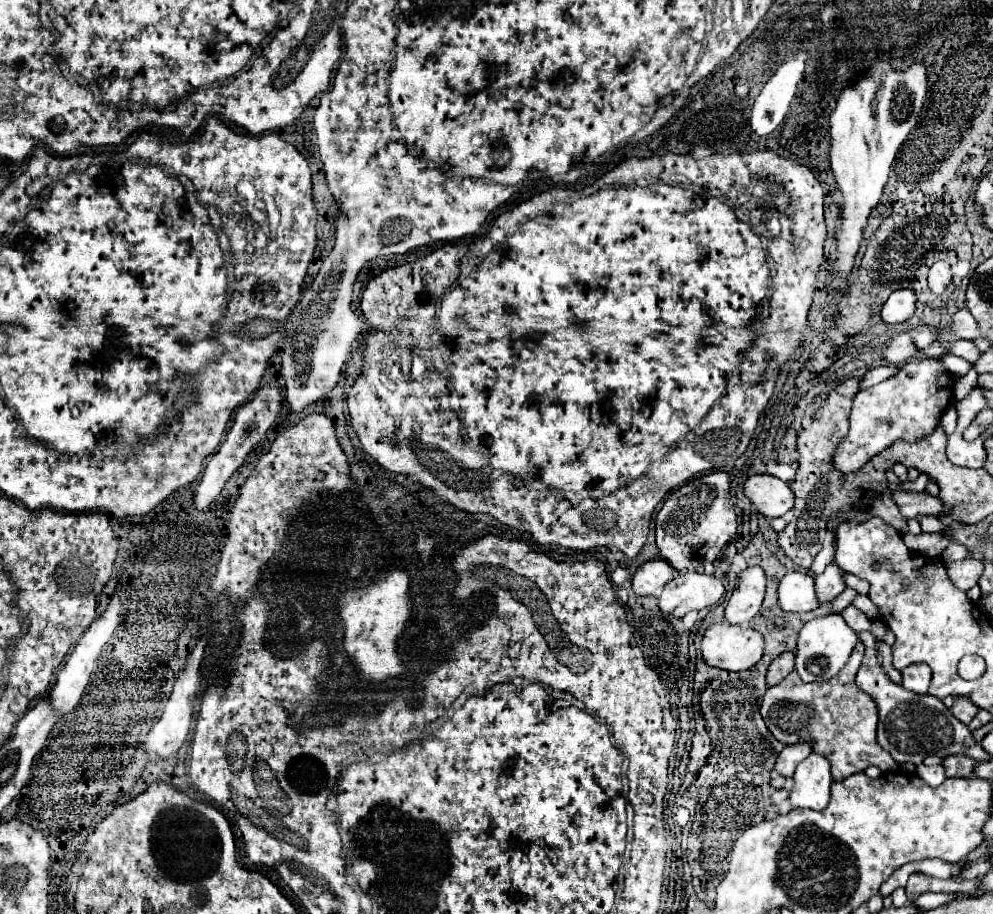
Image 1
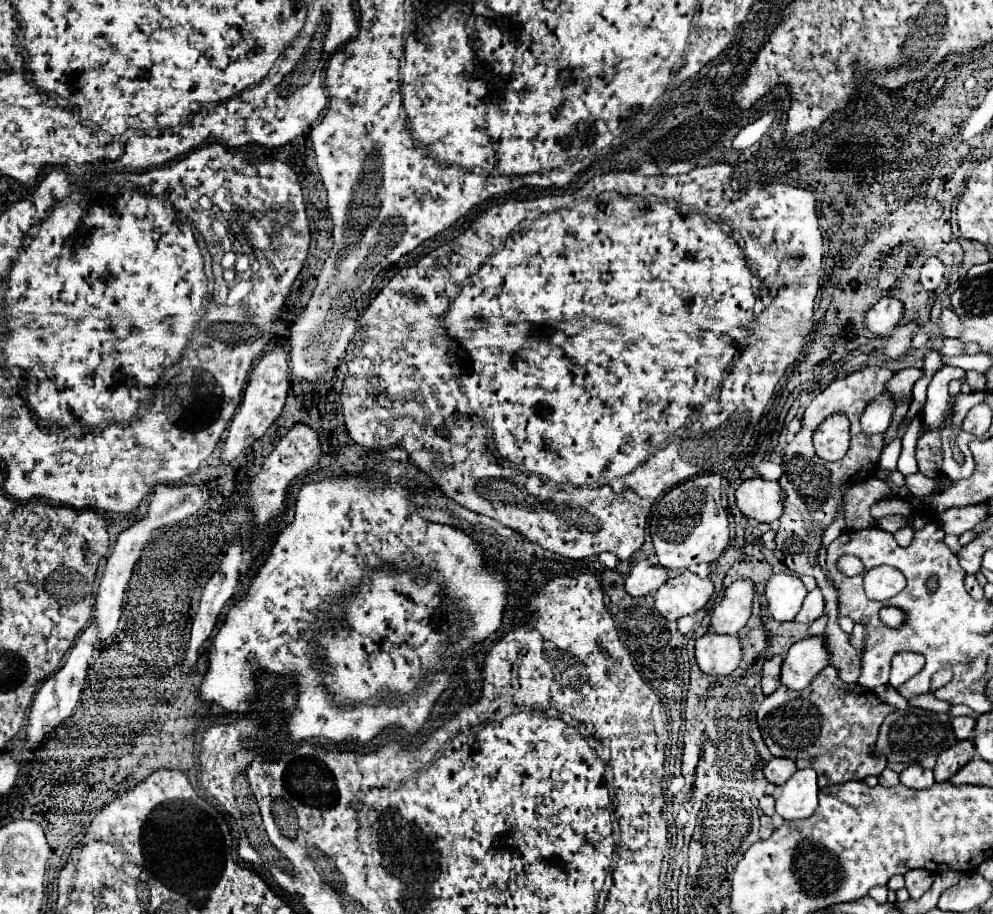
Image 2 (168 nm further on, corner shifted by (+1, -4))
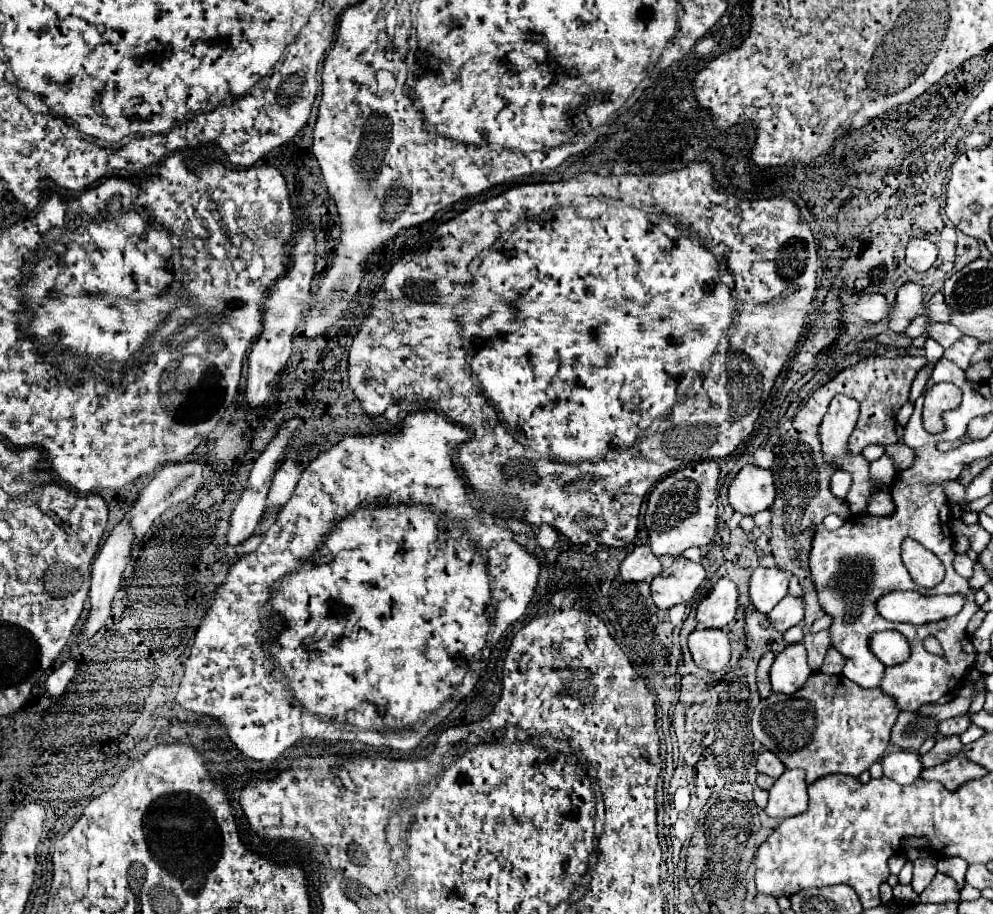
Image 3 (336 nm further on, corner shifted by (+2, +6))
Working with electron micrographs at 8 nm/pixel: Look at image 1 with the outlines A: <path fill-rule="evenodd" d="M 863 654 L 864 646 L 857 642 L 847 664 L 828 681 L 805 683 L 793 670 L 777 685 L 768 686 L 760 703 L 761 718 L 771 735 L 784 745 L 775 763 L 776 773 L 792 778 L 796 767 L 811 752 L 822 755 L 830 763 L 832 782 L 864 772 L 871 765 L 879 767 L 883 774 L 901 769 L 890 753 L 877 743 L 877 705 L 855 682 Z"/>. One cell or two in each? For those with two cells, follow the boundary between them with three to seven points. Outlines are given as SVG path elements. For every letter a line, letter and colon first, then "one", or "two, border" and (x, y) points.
A: two, border (784, 745), (805, 742), (812, 751)

